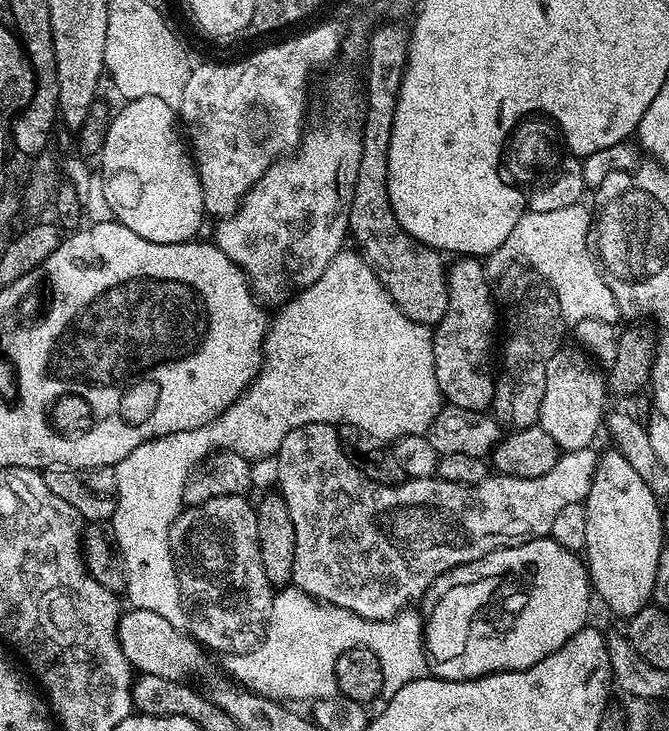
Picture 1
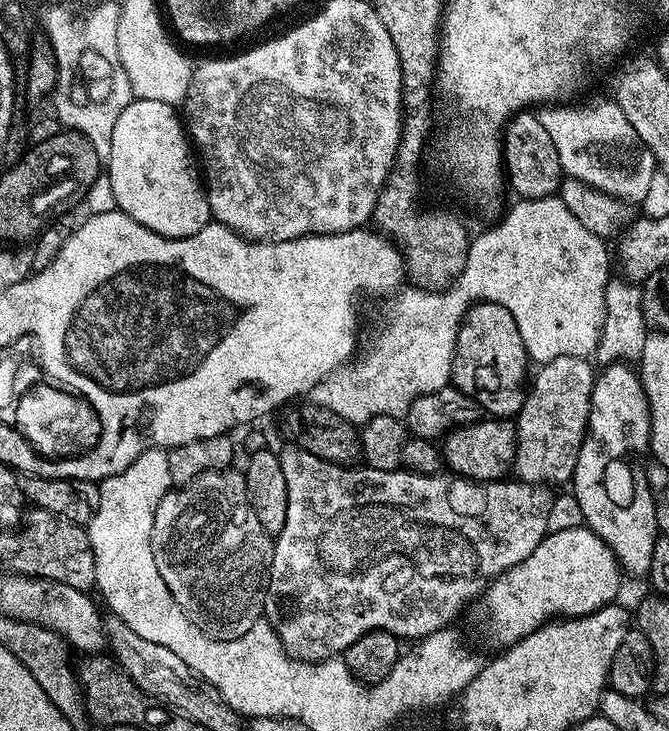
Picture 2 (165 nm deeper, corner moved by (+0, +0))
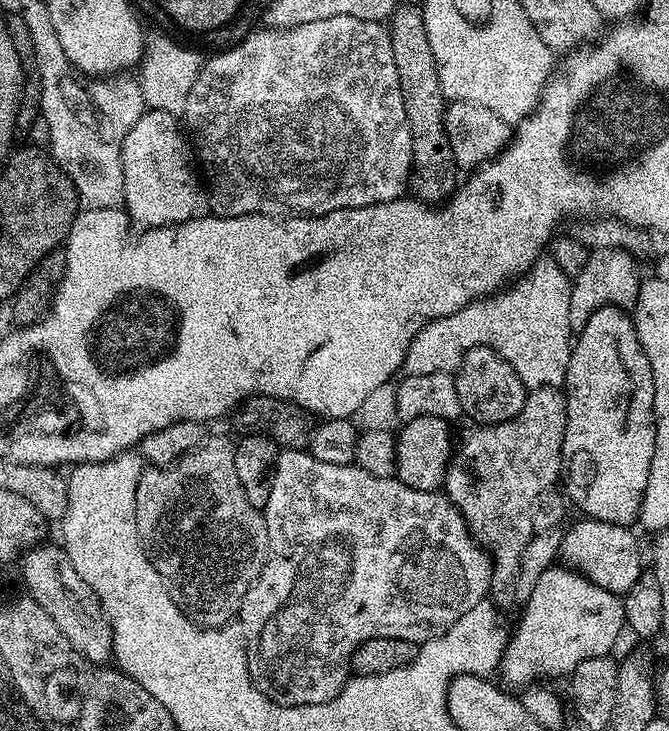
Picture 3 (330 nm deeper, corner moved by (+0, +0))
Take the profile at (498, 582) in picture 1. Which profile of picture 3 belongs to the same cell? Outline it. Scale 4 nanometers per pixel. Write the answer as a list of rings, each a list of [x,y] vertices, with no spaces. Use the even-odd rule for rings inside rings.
[[[591,518],[580,521],[564,533],[559,559],[573,572],[580,573],[590,582],[617,594],[625,594],[637,582],[642,571],[640,548],[632,537],[633,529],[622,524],[611,524]]]

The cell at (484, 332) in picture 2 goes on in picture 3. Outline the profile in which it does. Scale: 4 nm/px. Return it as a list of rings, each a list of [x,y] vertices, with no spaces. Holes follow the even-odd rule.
[[[471,348],[465,352],[460,367],[454,373],[454,396],[458,408],[477,425],[501,424],[518,414],[524,405],[526,389],[518,374],[493,348]]]

